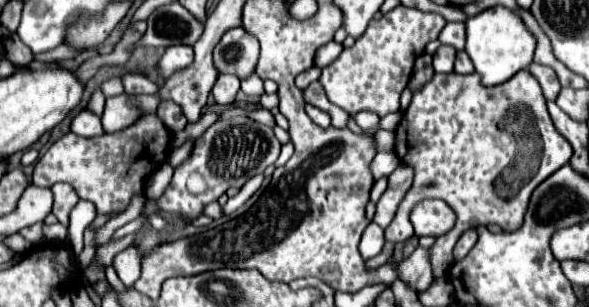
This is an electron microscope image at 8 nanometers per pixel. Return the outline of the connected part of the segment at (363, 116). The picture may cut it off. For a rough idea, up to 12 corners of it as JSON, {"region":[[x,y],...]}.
{"region":[[360,111],[354,121],[362,129],[376,127],[376,113]]}

